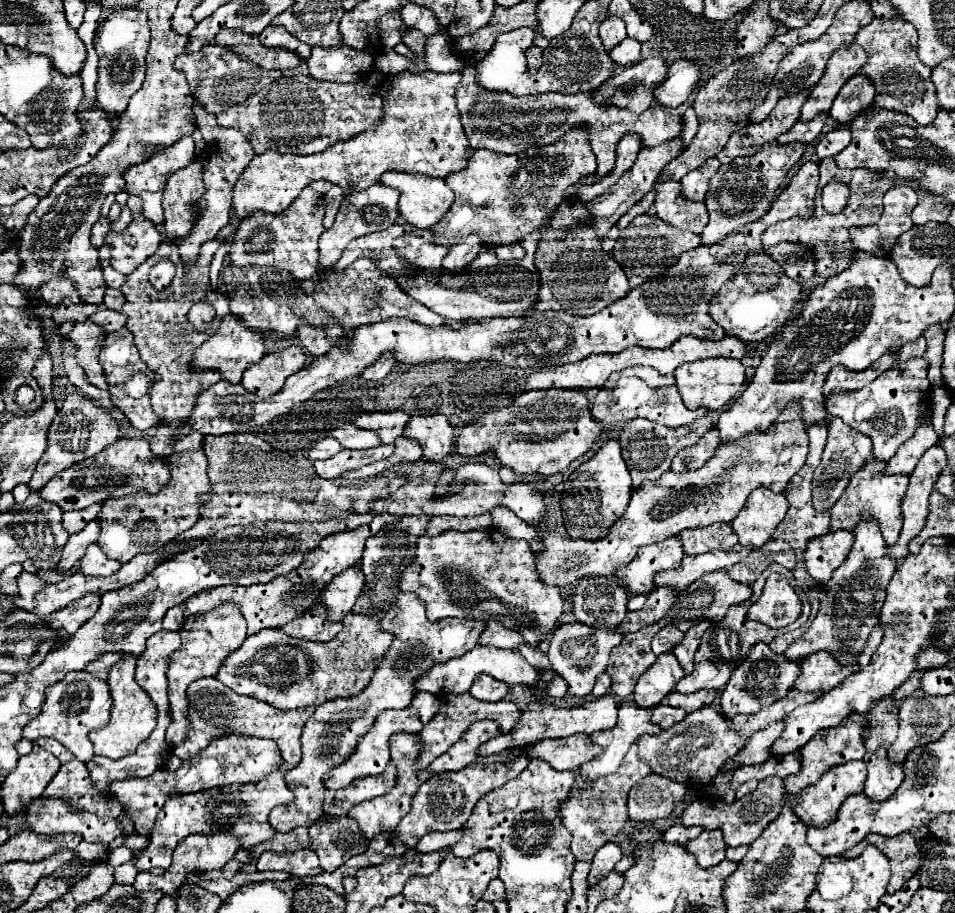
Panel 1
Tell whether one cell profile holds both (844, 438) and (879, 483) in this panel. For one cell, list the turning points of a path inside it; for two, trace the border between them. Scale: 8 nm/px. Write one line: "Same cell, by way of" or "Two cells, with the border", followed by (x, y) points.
Two cells, with the border (829, 512), (833, 504), (840, 500), (848, 483), (860, 470), (860, 467), (867, 460), (873, 458)

